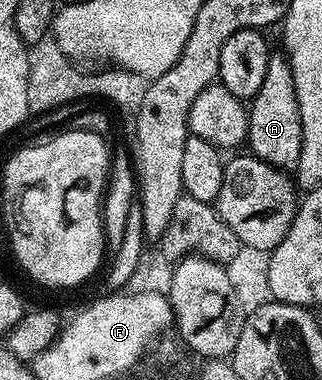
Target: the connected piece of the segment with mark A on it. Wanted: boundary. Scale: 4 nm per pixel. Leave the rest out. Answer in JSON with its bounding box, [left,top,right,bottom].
[247,51,302,170]

